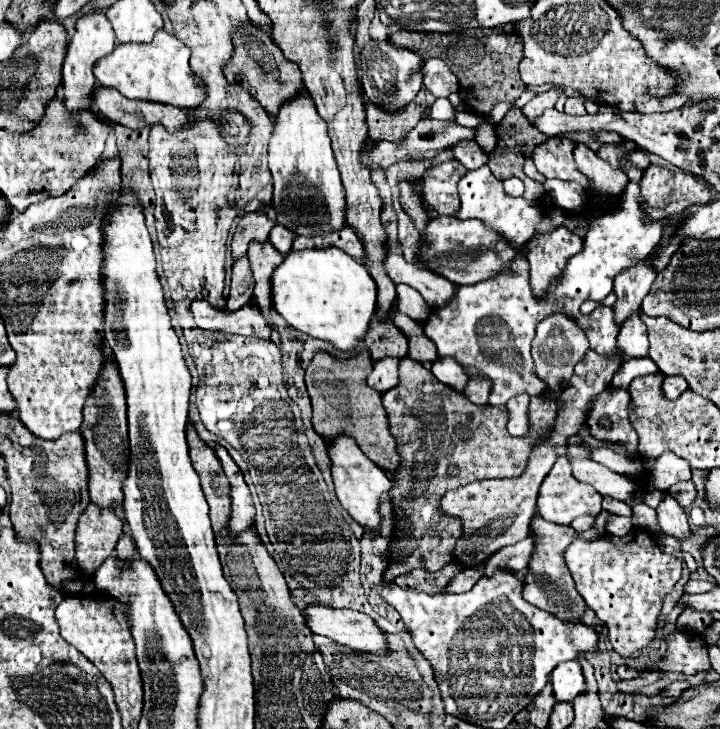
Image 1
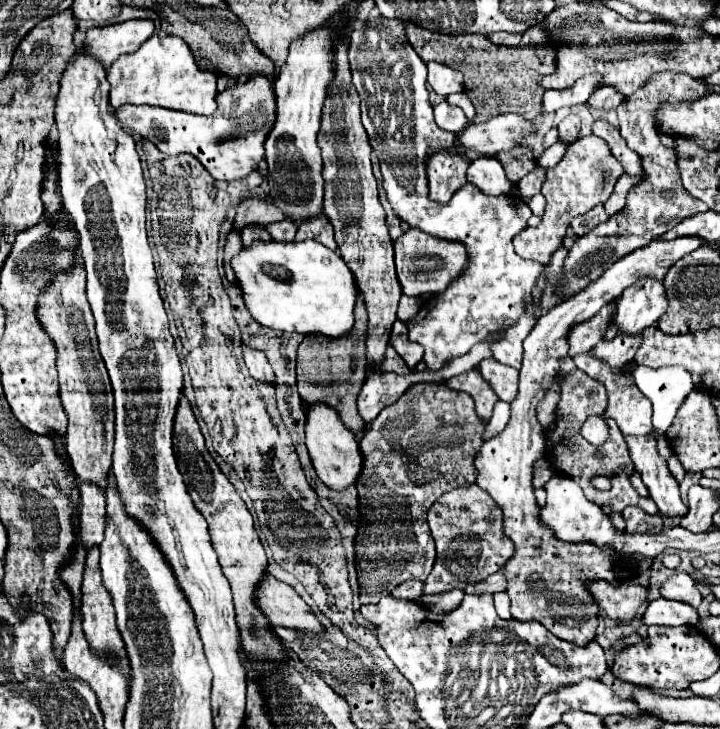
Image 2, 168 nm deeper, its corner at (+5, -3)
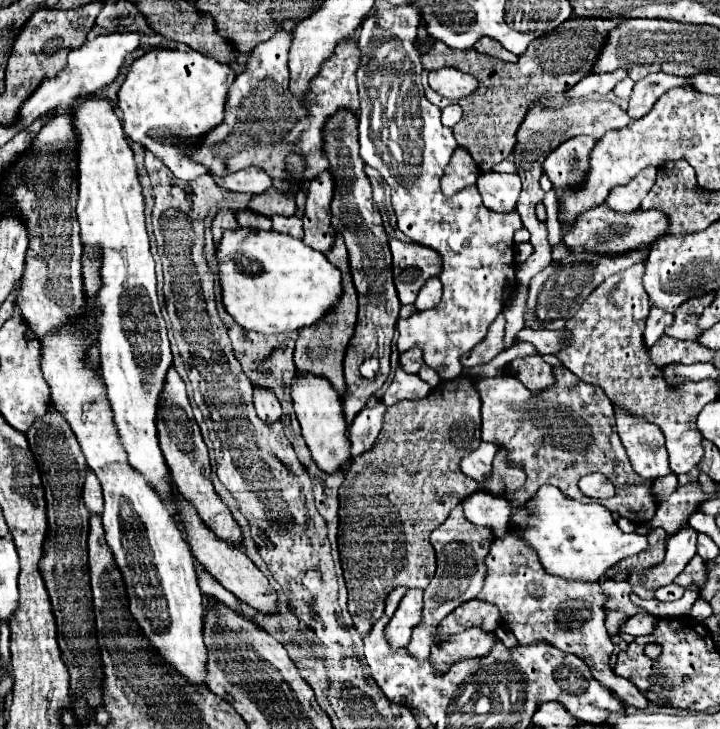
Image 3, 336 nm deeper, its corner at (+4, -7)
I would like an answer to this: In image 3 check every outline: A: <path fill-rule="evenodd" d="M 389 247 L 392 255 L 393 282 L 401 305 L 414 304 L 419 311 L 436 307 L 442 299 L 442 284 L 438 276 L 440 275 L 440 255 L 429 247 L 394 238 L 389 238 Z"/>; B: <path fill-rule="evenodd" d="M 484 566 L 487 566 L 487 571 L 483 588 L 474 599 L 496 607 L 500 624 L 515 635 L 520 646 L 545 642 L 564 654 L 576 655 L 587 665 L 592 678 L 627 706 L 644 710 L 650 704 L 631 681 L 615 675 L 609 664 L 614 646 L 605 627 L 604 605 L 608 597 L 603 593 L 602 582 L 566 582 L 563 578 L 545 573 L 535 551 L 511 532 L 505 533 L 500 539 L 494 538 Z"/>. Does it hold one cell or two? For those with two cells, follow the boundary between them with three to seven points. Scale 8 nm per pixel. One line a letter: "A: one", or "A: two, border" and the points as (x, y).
A: two, border (437, 276), (432, 275), (422, 285), (414, 303)
B: one

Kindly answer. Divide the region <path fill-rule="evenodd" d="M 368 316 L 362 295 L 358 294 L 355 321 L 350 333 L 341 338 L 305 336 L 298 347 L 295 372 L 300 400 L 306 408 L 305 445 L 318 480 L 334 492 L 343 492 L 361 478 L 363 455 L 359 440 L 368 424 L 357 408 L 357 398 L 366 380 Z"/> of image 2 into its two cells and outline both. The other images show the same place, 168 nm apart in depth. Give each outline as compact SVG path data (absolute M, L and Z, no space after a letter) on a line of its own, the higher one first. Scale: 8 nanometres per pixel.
M358 294L354 327L350 333L341 338L327 338L322 334L305 336L298 347L295 367L297 389L303 406L307 409L324 404L335 409L341 423L354 433L357 440L363 439L368 426L357 408L357 398L369 371L366 357L367 323L365 303L362 295Z
M317 404L306 409L305 445L316 470L318 480L334 492L343 492L356 485L361 478L363 455L360 451L359 440L352 431L345 427L335 409L327 405Z

